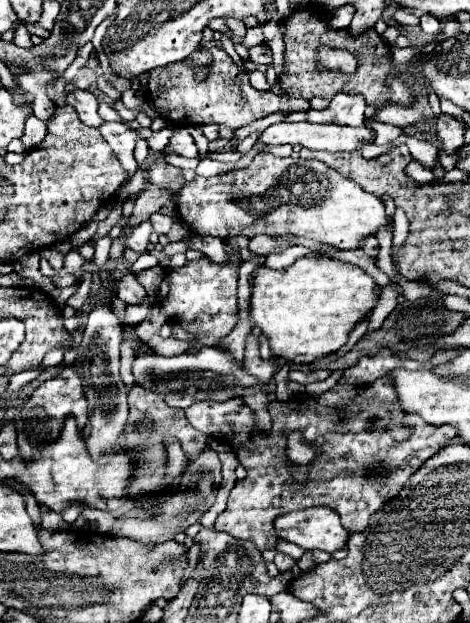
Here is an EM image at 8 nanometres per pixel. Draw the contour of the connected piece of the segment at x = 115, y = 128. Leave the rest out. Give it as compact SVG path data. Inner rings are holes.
M104 123L100 127L100 133L104 135L104 139L110 143L110 147L114 149L114 153L118 155L122 167L130 173L130 177L136 173L138 169L138 163L134 161L134 155L132 155L132 149L134 149L134 143L138 137L142 135L150 135L150 131L132 131L128 125L124 123Z

